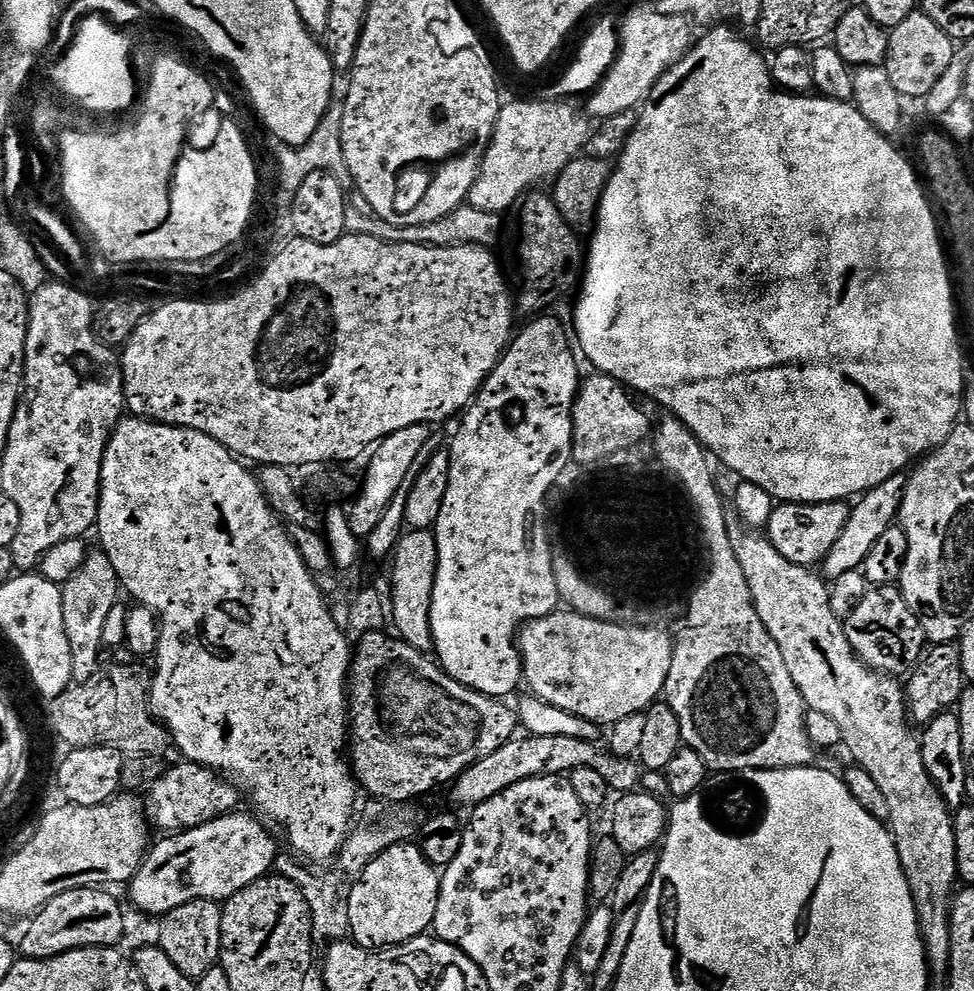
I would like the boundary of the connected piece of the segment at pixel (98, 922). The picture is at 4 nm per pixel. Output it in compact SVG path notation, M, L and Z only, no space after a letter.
M103 887L66 890L27 921L28 929L18 943L18 952L25 960L49 960L76 948L110 948L122 938L125 909Z

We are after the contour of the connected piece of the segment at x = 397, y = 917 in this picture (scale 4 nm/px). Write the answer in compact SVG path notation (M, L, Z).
M401 842L376 858L365 870L359 881L350 891L349 933L359 948L393 948L395 944L404 944L415 936L423 936L432 928L432 919L438 906L441 873L424 857L415 843Z

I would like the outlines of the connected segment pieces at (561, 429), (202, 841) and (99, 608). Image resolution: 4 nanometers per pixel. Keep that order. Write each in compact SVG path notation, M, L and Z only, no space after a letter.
M544 314L539 318L532 318L524 329L515 333L514 339L508 346L508 351L498 362L498 366L488 375L488 380L476 396L475 400L468 405L459 421L460 429L452 440L450 455L450 486L446 490L446 498L442 498L442 510L436 519L434 535L436 537L436 581L434 582L434 594L430 602L430 626L432 627L432 647L435 659L443 668L446 675L454 678L458 683L467 688L481 692L484 696L493 698L508 698L508 695L522 684L524 665L520 659L518 647L518 633L530 620L541 620L543 616L557 611L561 607L560 591L558 582L554 576L554 562L552 561L553 537L550 528L544 525L544 512L546 516L546 501L550 493L556 487L564 473L569 471L573 463L572 458L572 411L576 405L576 396L580 392L582 375L576 365L577 353L574 351L570 332L564 329L560 320L551 320L551 315Z
M229 814L189 832L165 835L149 847L140 869L130 882L131 907L151 917L162 918L178 906L195 900L229 900L238 890L273 871L276 840L259 824L255 815Z
M103 550L89 551L86 562L62 585L62 622L66 622L66 639L70 642L70 670L72 679L77 685L86 683L88 679L102 667L100 652L105 651L102 642L102 629L106 627L106 617L110 610L121 599L120 579Z

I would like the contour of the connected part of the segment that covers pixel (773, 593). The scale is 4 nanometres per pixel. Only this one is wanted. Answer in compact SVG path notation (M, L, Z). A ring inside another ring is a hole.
M744 535L748 536L741 540L739 537L736 553L738 562L742 562L742 574L746 574L746 582L750 582L750 594L756 603L758 618L762 618L762 626L766 626L770 638L778 642L778 650L782 650L782 658L786 658L786 670L790 670L790 678L794 678L794 686L798 686L805 705L811 711L830 714L830 718L834 718L843 747L848 747L849 754L857 760L853 761L862 769L863 775L874 778L878 790L882 790L884 802L888 806L890 831L896 841L900 869L906 874L906 882L914 898L928 967L933 973L947 973L952 963L950 930L954 893L958 885L956 825L953 813L948 813L949 801L940 795L924 765L921 737L908 729L910 717L905 689L899 679L875 672L860 661L844 633L844 620L836 617L831 610L830 588L823 575L815 576L812 568L803 568L782 558L782 554L778 554L778 550L774 550L772 543L763 535Z

